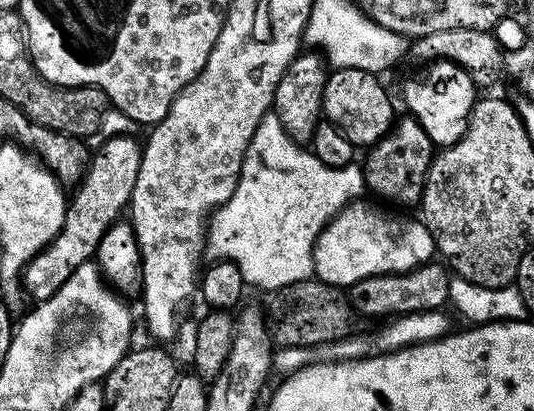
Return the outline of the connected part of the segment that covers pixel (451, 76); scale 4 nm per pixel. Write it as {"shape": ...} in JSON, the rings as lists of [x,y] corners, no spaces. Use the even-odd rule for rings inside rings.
{"shape":[[[436,61],[428,67],[429,75],[420,82],[413,78],[405,86],[405,106],[410,115],[422,126],[423,132],[433,141],[434,147],[454,146],[467,132],[473,105],[479,97],[479,87],[466,70],[451,62]]]}

